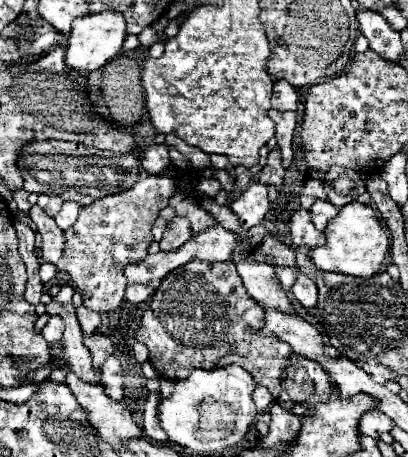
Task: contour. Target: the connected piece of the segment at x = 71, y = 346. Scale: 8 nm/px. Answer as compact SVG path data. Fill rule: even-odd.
M64 284L60 288L58 294L52 296L54 302L62 304L60 310L60 318L64 320L66 328L64 328L64 336L62 336L62 344L64 344L64 354L62 358L68 360L68 366L64 368L56 368L48 380L62 384L66 372L74 372L76 376L80 376L86 382L98 382L98 372L92 368L92 356L88 352L88 348L82 342L82 330L80 324L76 320L76 310L72 304L72 296L74 296L74 288L70 288L68 284Z

